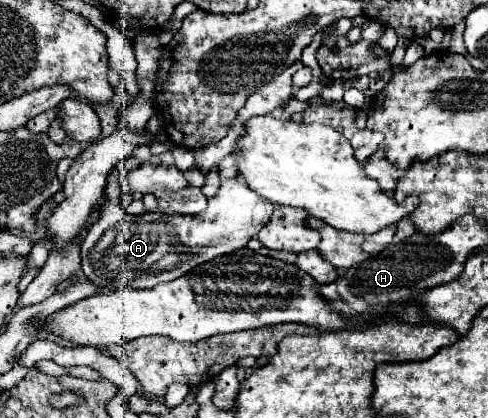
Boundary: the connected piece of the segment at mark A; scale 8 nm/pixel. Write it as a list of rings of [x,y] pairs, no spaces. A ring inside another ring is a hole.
[[[108,175],[106,203],[100,209],[100,217],[88,227],[86,237],[82,239],[82,271],[96,287],[142,289],[154,287],[162,281],[172,281],[204,261],[246,247],[248,239],[252,239],[270,221],[274,211],[274,205],[268,199],[256,195],[244,181],[238,179],[222,181],[218,195],[208,199],[208,209],[198,215],[176,215],[160,211],[128,215],[120,205],[120,197],[122,187],[118,177],[110,179]],[[168,247],[174,251],[172,269],[156,269],[154,265],[164,253],[168,253]]]

